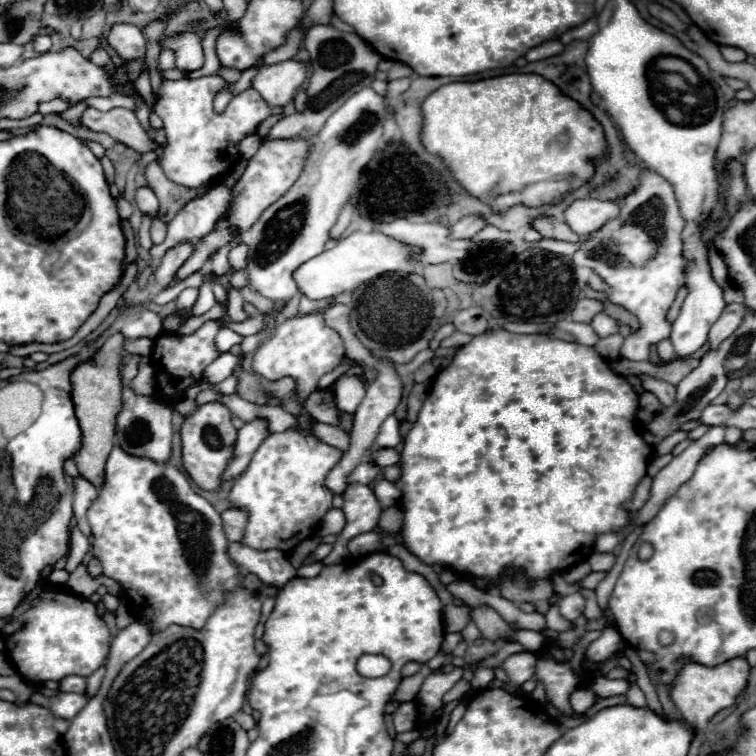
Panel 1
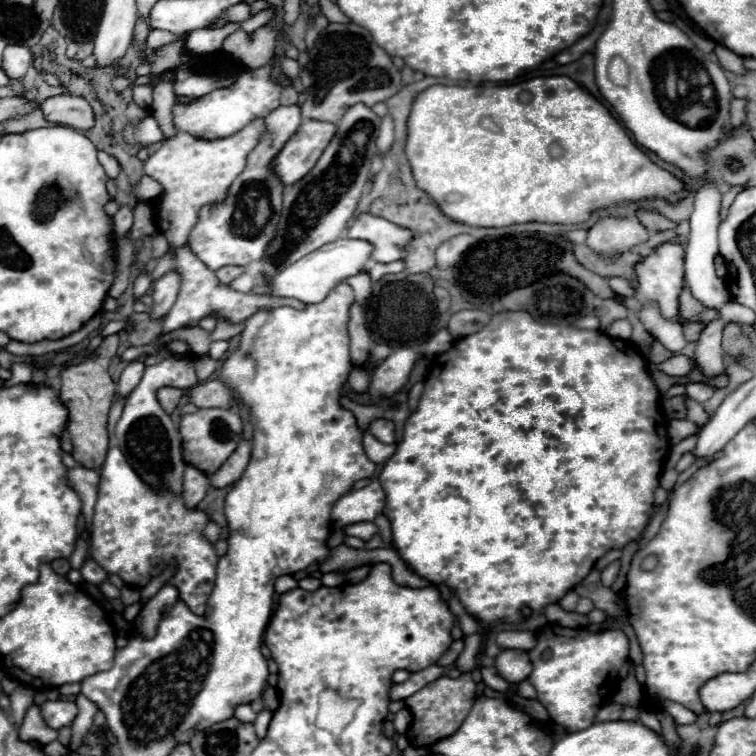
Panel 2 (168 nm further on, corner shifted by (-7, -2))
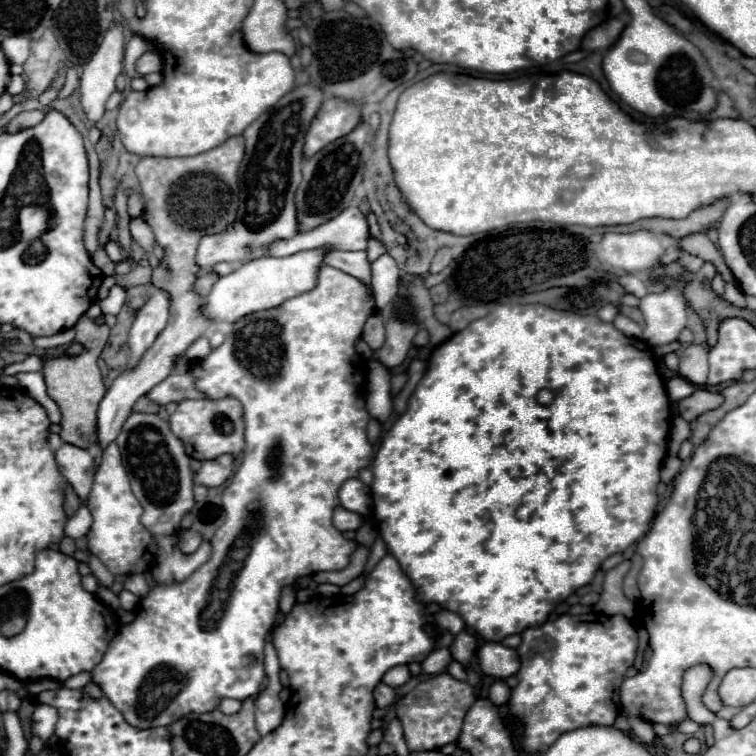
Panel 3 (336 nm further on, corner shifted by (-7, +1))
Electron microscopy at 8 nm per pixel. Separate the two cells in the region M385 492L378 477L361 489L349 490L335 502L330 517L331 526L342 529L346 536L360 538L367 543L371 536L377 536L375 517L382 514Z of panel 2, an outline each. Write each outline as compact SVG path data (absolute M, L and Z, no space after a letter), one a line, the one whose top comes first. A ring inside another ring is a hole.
M378 477L361 489L349 490L335 502L330 517L331 526L342 529L349 524L374 522L382 514L385 492Z
M362 522L356 524L349 524L347 527L342 528L346 536L354 536L360 538L367 543L370 542L371 536L377 536L378 529L374 522Z

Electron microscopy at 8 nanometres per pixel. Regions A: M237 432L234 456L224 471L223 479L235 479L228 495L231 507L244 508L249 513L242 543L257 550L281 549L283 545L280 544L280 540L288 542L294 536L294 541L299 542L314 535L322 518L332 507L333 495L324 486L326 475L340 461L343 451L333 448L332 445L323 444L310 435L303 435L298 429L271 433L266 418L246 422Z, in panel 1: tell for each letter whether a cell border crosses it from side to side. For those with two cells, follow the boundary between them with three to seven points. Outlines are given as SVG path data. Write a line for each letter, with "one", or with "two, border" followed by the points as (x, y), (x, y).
A: two, border (270, 432), (255, 450), (248, 465), (235, 479)

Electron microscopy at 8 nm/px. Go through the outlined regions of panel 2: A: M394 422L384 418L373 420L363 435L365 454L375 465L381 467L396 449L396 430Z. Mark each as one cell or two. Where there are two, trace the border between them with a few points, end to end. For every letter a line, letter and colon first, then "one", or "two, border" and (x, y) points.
A: two, border (367, 431), (384, 443), (395, 445)

